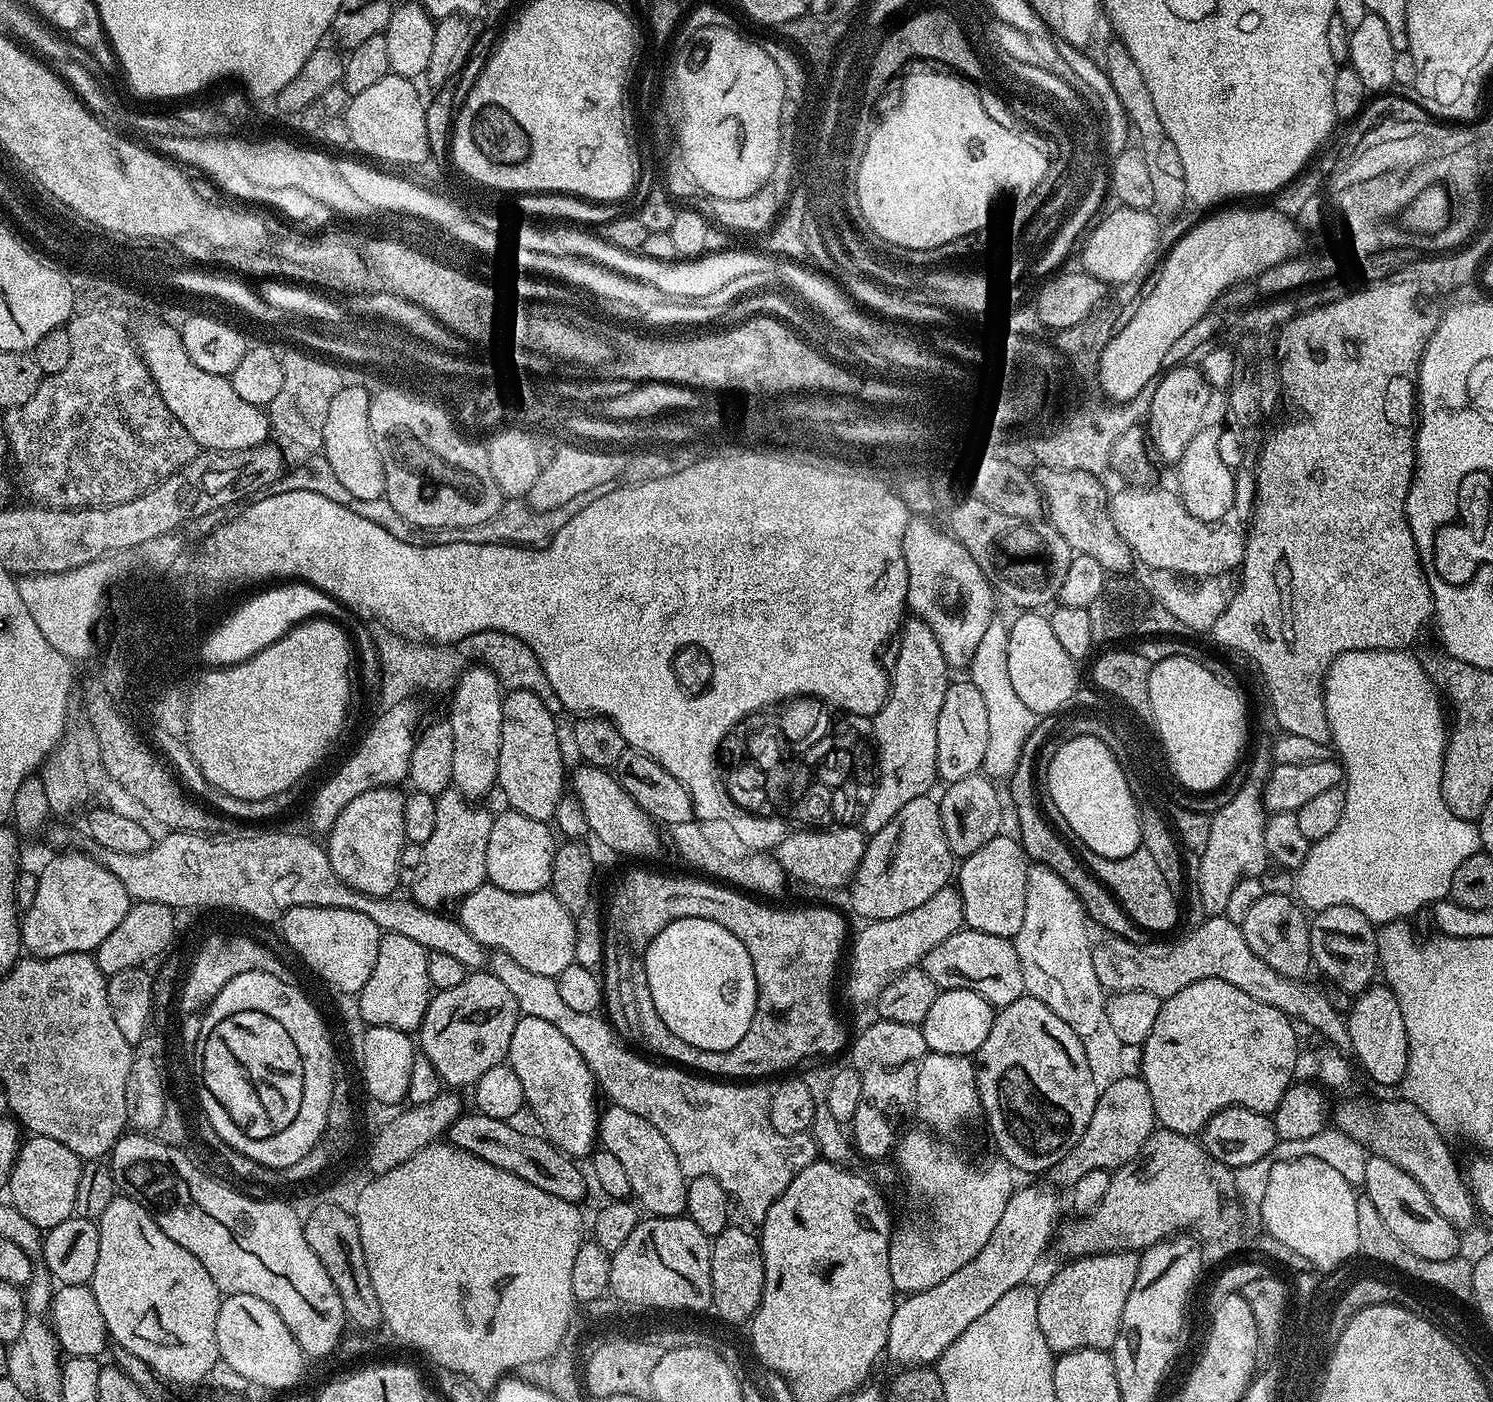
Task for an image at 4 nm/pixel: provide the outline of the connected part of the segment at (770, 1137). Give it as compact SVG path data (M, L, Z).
M497 951L491 953L490 971L510 989L510 994L514 994L523 1015L546 1018L550 1026L558 1026L558 1030L562 1030L562 1035L568 1039L570 1046L574 1046L574 1050L578 1050L578 1054L586 1062L599 1091L603 1095L605 1092L611 1103L626 1110L634 1110L634 1114L646 1118L660 1131L662 1138L670 1142L670 1150L674 1150L678 1166L682 1166L682 1174L686 1178L713 1176L728 1192L735 1207L737 1204L744 1211L746 1219L764 1221L770 1206L784 1193L786 1186L790 1186L798 1173L806 1170L806 1166L817 1159L815 1138L811 1134L803 1132L787 1136L778 1134L778 1130L770 1126L770 1092L767 1087L759 1088L756 1085L759 1083L756 1082L717 1082L712 1078L701 1078L680 1066L665 1066L660 1062L651 1064L650 1061L627 1052L628 1048L622 1043L617 1031L603 1015L595 1012L578 1014L578 1010L566 1006L566 1001L558 994L554 976L533 974L531 970L526 970L526 966L518 966L514 958Z

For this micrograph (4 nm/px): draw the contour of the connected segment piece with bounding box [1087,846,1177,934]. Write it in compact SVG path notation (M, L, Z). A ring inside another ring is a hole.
M1143 846L1135 848L1126 858L1111 860L1102 858L1102 854L1094 854L1094 850L1087 850L1087 857L1092 868L1100 872L1111 889L1115 889L1118 899L1128 907L1136 920L1142 924L1148 924L1153 932L1162 934L1168 932L1176 924L1176 895L1177 893L1166 882L1166 877L1162 875L1162 870L1154 862L1154 857L1150 855L1150 850Z

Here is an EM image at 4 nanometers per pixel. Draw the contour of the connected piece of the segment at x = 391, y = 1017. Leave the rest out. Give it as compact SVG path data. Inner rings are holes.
M384 932L378 946L378 959L374 961L374 971L370 982L358 994L361 1018L373 1028L390 1026L409 1034L419 1029L428 1009L428 1002L434 995L430 978L426 974L429 951L405 935Z

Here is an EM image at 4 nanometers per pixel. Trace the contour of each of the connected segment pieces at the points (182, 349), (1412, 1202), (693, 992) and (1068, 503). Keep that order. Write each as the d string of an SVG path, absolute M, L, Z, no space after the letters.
M166 322L153 324L153 332L164 336L148 336L139 341L144 364L150 370L158 392L162 394L162 402L166 402L166 406L170 406L170 414L174 414L174 418L186 426L196 445L214 452L233 452L265 443L270 436L265 409L250 406L250 402L238 398L229 377L206 374L202 366L194 366L180 335L166 336L170 332Z
M1373 1154L1367 1157L1365 1164L1363 1191L1370 1202L1374 1202L1378 1214L1382 1214L1382 1222L1386 1222L1390 1234L1394 1234L1406 1250L1418 1254L1418 1258L1423 1260L1449 1260L1458 1255L1461 1233L1434 1208L1426 1191L1410 1174L1386 1158Z
M678 918L646 945L643 964L654 1009L670 1032L682 1038L682 1042L698 1046L698 1050L725 1052L746 1038L756 1009L756 975L746 946L742 946L730 930L706 918Z
M1088 473L1086 476L1040 476L1040 480L1044 480L1042 497L1047 523L1072 547L1073 553L1097 559L1105 573L1127 573L1134 557L1114 526L1110 496L1100 485L1101 477Z

